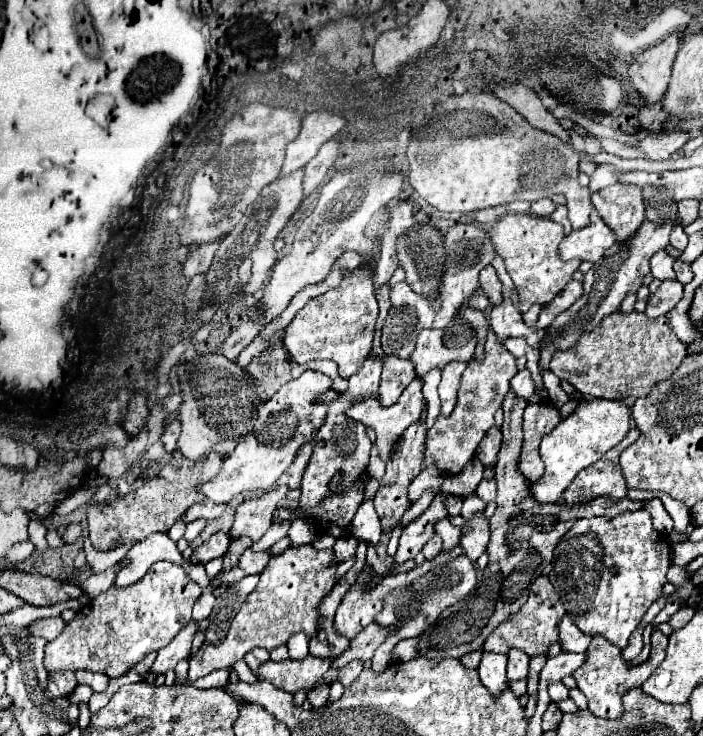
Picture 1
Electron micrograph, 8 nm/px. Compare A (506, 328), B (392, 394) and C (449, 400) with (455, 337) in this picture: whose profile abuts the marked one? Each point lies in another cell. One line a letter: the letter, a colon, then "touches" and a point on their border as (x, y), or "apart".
A: apart
B: touches (415, 367)
C: touches (453, 361)

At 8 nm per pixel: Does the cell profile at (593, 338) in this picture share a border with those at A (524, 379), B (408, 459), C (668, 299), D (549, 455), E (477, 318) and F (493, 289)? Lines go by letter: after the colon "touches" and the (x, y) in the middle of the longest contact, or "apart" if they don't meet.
A: apart
B: apart
C: touches (652, 316)
D: touches (604, 398)
E: apart
F: apart

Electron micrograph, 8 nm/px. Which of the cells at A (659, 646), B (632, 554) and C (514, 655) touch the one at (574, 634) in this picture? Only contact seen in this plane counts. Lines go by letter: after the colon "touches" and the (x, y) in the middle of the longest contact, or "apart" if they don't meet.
A: touches (588, 645)
B: touches (576, 625)
C: apart

